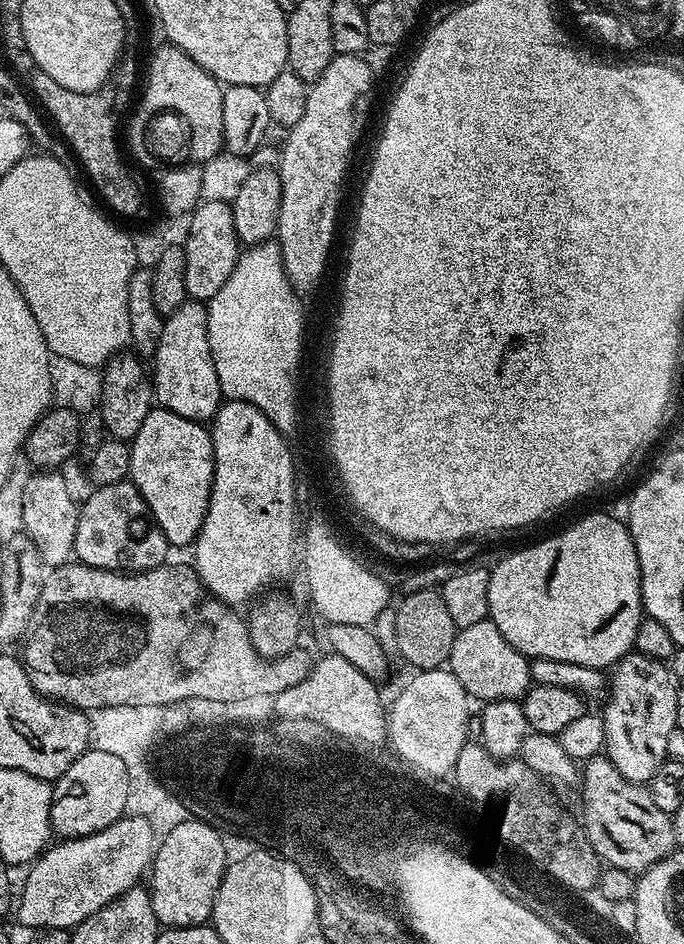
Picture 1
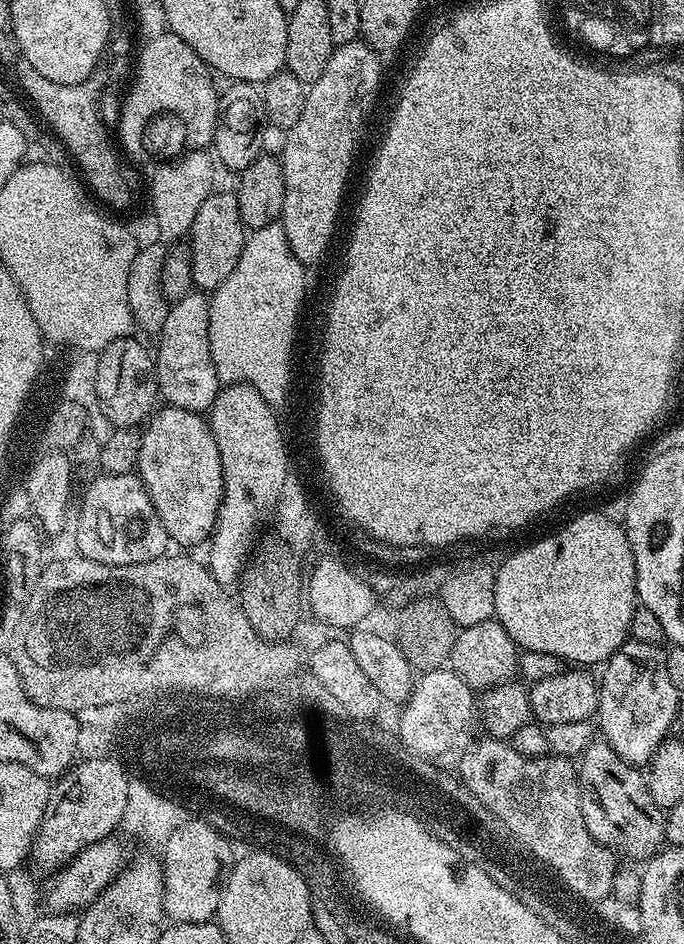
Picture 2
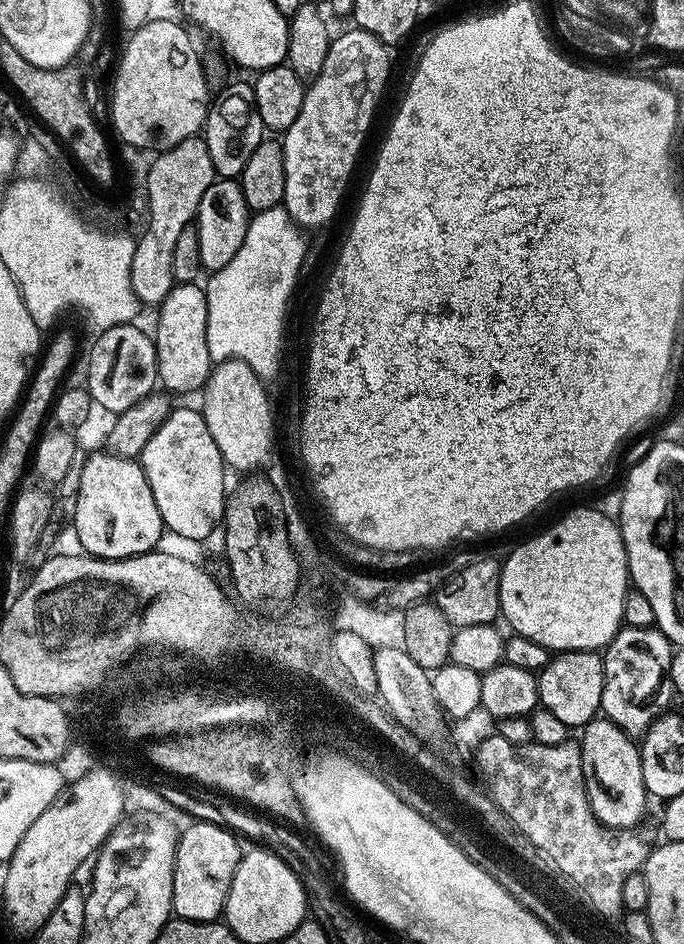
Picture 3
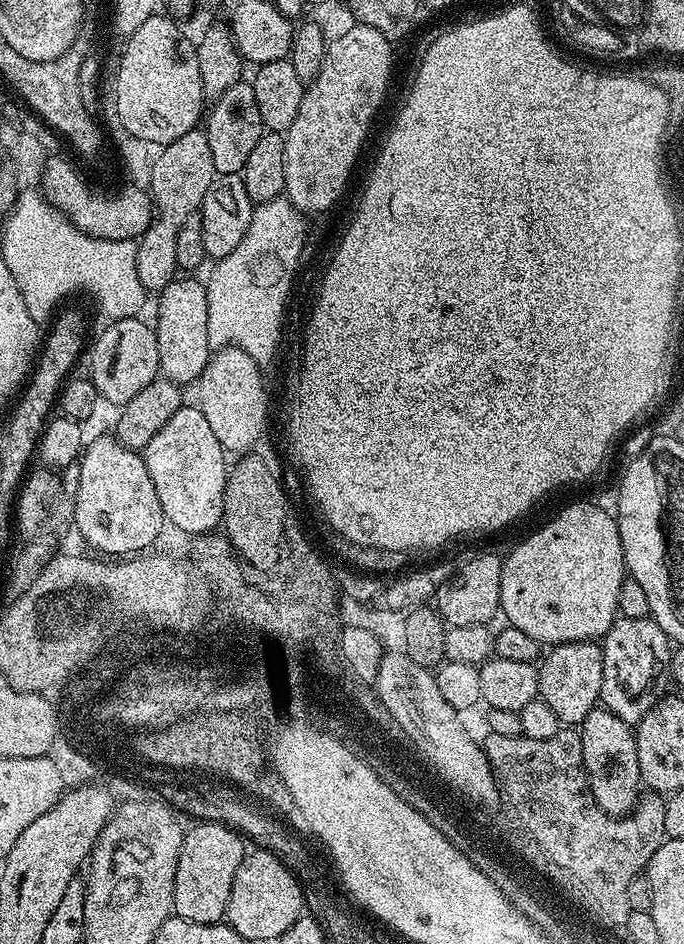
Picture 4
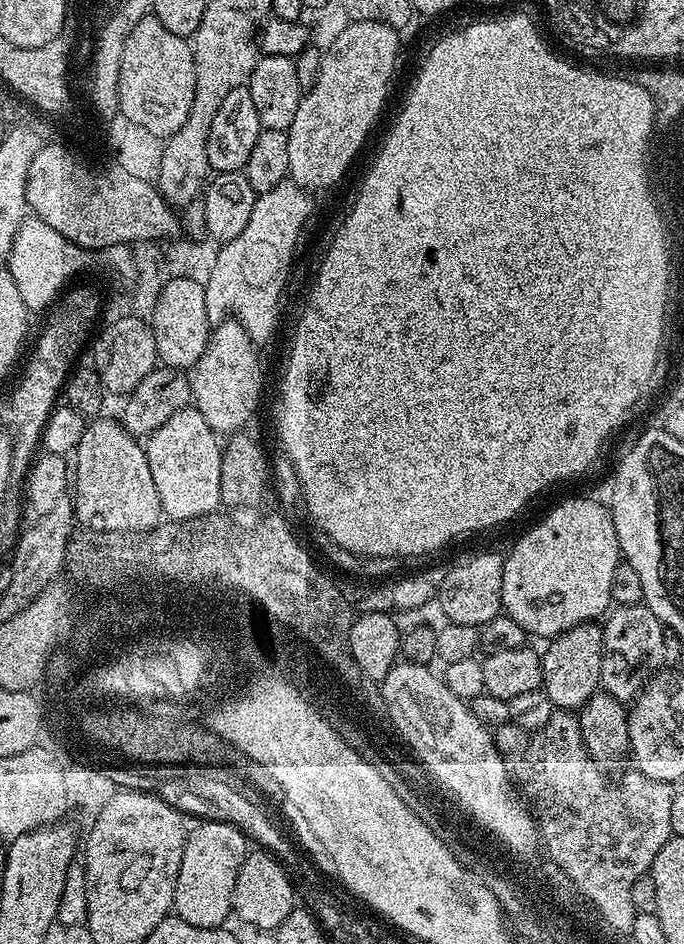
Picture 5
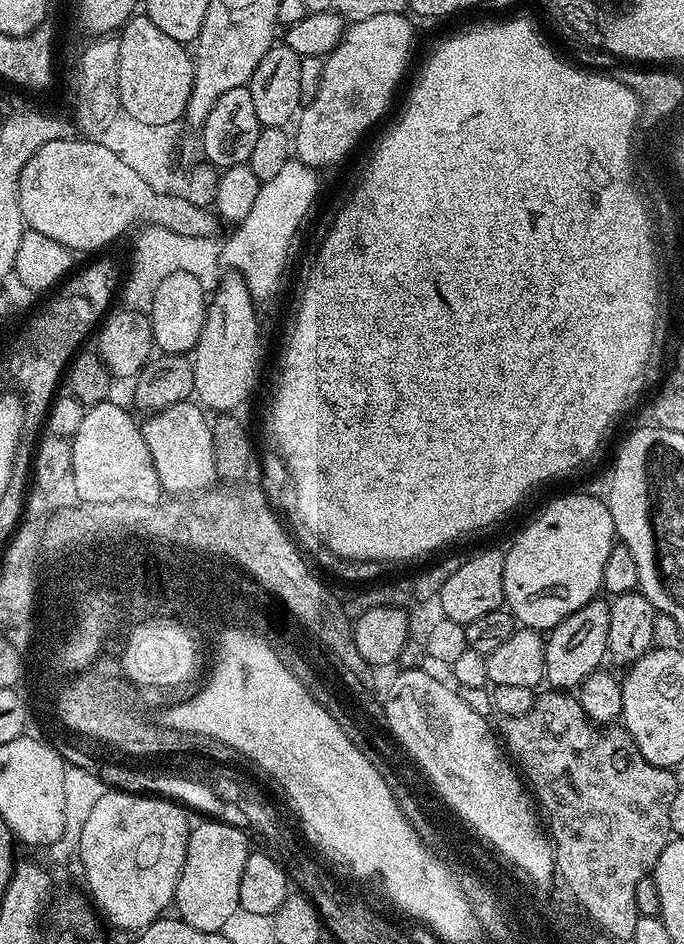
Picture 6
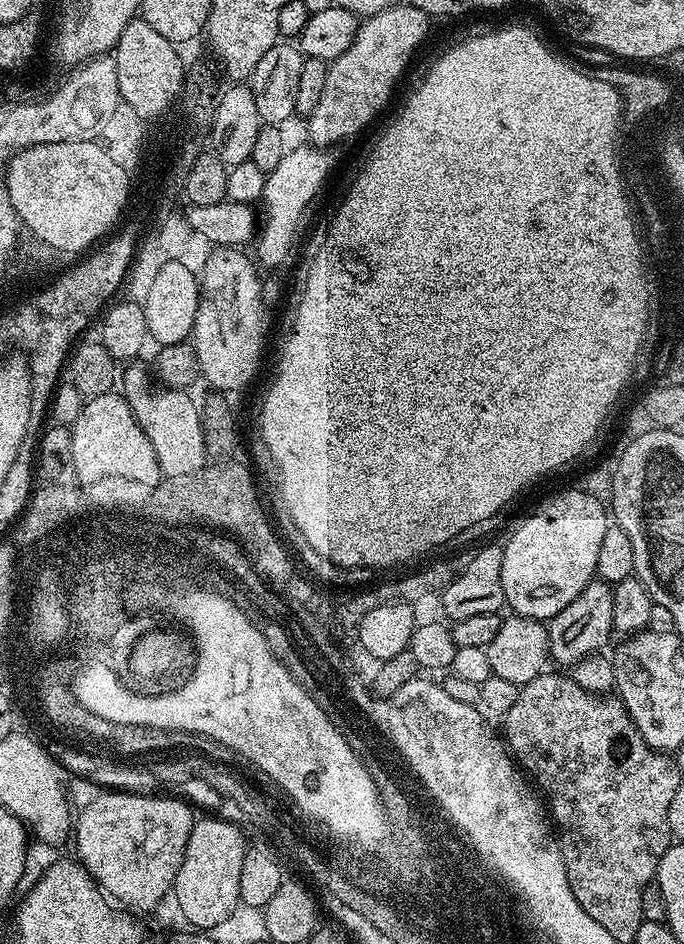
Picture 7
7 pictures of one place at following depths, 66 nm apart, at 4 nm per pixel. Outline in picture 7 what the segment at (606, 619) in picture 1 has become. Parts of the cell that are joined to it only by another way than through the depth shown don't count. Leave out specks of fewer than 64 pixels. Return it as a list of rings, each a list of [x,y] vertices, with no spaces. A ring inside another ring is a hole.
[[[577,490],[556,492],[552,500],[544,504],[512,536],[512,540],[503,541],[504,563],[502,564],[502,590],[507,607],[515,615],[525,616],[531,620],[547,622],[558,610],[566,610],[582,590],[596,576],[598,566],[598,550],[602,550],[602,538],[606,538],[606,530],[610,526],[610,512],[602,501],[592,499],[588,493]]]

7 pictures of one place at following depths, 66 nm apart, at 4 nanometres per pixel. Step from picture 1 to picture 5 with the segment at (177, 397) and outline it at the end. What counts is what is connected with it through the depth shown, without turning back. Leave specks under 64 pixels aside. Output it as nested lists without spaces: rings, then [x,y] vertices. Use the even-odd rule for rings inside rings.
[[[179,274],[167,280],[160,287],[158,302],[154,306],[150,323],[156,343],[157,361],[165,368],[190,370],[194,367],[198,358],[202,358],[210,335],[210,321],[203,283]]]

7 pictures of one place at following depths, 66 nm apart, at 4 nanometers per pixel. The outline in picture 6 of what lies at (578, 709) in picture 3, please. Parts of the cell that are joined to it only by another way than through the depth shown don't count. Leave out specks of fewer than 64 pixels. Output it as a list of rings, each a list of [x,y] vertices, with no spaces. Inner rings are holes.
[[[591,600],[582,610],[574,610],[558,626],[554,626],[544,641],[544,680],[556,690],[576,690],[587,676],[597,671],[608,656],[610,634],[609,601]]]

